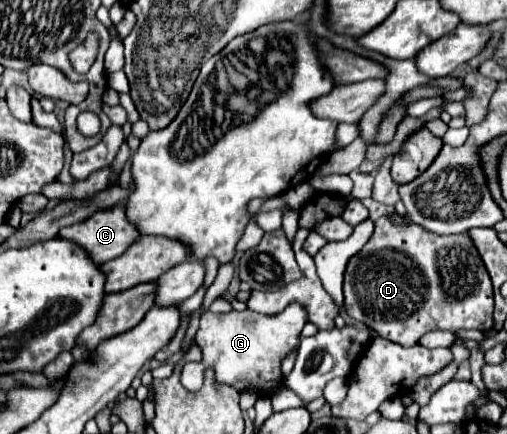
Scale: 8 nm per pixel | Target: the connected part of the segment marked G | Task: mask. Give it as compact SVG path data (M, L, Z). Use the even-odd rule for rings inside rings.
M288 305L282 313L274 317L264 317L260 313L246 311L230 311L230 313L202 313L200 329L196 333L196 343L202 349L202 363L214 369L214 377L218 385L230 385L242 393L256 391L272 397L276 388L283 384L284 377L280 373L280 365L284 357L298 349L300 333L306 325L308 315L304 313L304 305Z

